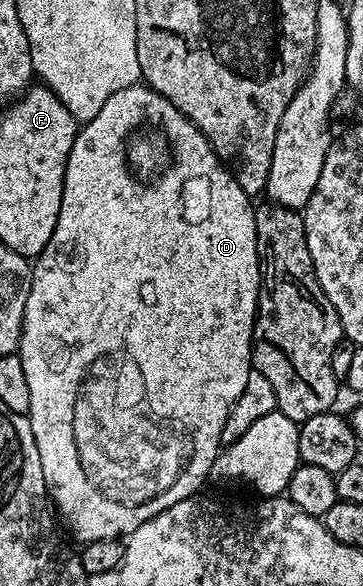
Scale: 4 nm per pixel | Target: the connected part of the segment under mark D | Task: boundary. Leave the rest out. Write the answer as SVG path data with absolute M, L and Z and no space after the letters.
M133 83L121 89L120 92L114 94L102 108L95 110L95 112L93 112L89 117L92 118L90 118L89 121L85 123L85 125L83 122L83 124L77 128L76 138L70 147L70 155L68 156L66 171L64 172L64 194L62 195L62 203L60 204L60 214L56 220L56 230L53 231L52 238L50 239L48 246L44 248L42 252L40 252L39 257L35 258L34 268L30 273L30 284L32 283L32 286L29 284L26 289L27 297L25 299L24 320L21 323L21 333L18 348L20 370L24 376L26 418L28 417L28 425L30 428L32 428L32 441L34 444L36 444L36 457L38 460L40 460L40 473L42 476L44 476L44 485L46 488L48 488L48 493L50 496L52 496L52 501L54 504L56 504L56 509L58 512L60 512L61 519L64 520L66 524L68 524L69 531L72 532L78 540L80 540L80 543L91 543L97 541L98 539L110 539L111 537L117 539L123 538L125 535L132 534L134 530L136 530L142 523L146 523L150 519L154 519L158 516L158 514L160 514L160 512L154 509L154 507L144 507L144 509L124 509L124 507L118 507L118 443L72 443L72 437L70 437L70 427L68 427L66 423L78 423L78 421L66 421L66 419L68 419L68 407L70 407L70 411L76 411L76 417L80 417L80 411L82 411L82 409L80 409L82 401L76 401L76 409L74 409L74 405L70 405L70 397L72 397L74 381L78 379L78 375L80 375L82 371L86 373L86 369L82 367L82 365L84 365L84 361L86 361L90 367L94 367L94 369L96 369L96 427L112 427L112 411L110 411L110 405L112 405L112 403L110 403L110 397L106 395L106 391L108 391L108 389L106 389L106 381L110 381L110 377L112 377L112 375L104 375L104 373L112 373L112 361L98 361L98 359L102 359L100 351L108 351L108 349L120 347L122 343L124 343L124 345L128 347L128 351L130 351L130 353L136 357L138 365L142 365L142 367L144 367L144 373L146 373L148 381L150 381L152 385L158 385L158 387L162 389L162 399L158 399L158 401L166 403L166 407L172 411L172 415L174 415L174 417L176 417L180 423L184 423L184 425L188 427L190 445L192 445L192 447L196 447L196 457L176 457L176 459L170 459L170 461L166 459L166 463L164 463L164 469L166 469L166 471L162 471L162 473L158 475L158 489L162 489L164 485L166 485L166 489L168 489L168 493L164 495L164 503L162 503L162 511L166 511L170 507L174 507L176 504L178 504L179 501L184 501L188 497L193 496L193 494L197 492L195 489L203 483L204 476L206 476L208 472L210 474L213 472L214 462L218 456L218 450L222 445L220 440L220 432L226 423L226 415L230 411L232 404L234 404L234 402L236 402L238 399L238 395L242 395L242 391L248 386L248 375L250 372L250 362L252 359L252 327L258 312L260 275L262 272L262 261L258 256L258 246L256 244L256 219L254 216L254 209L253 206L248 206L248 201L250 201L249 194L245 193L244 189L238 184L235 177L232 176L228 166L225 165L224 162L216 156L216 152L212 150L210 143L205 139L205 137L203 137L203 135L201 135L198 130L195 130L192 133L192 149L188 149L188 151L184 151L184 153L182 153L182 157L180 157L180 163L178 163L178 165L168 165L168 163L166 163L166 159L174 159L174 155L166 155L166 153L168 153L168 149L172 147L172 143L174 143L174 141L178 141L178 139L174 139L174 137L178 137L178 125L180 125L180 120L184 116L180 114L179 111L177 111L175 107L172 106L171 103L162 96L162 94L156 93L153 91L153 89L148 88L147 84Z

